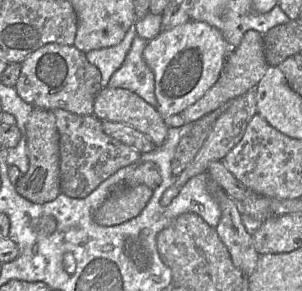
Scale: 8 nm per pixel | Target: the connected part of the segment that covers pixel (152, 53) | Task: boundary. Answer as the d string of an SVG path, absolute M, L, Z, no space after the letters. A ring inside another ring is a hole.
M191 19L149 40L143 59L154 75L156 109L162 118L180 114L199 100L219 79L230 52L221 31Z

